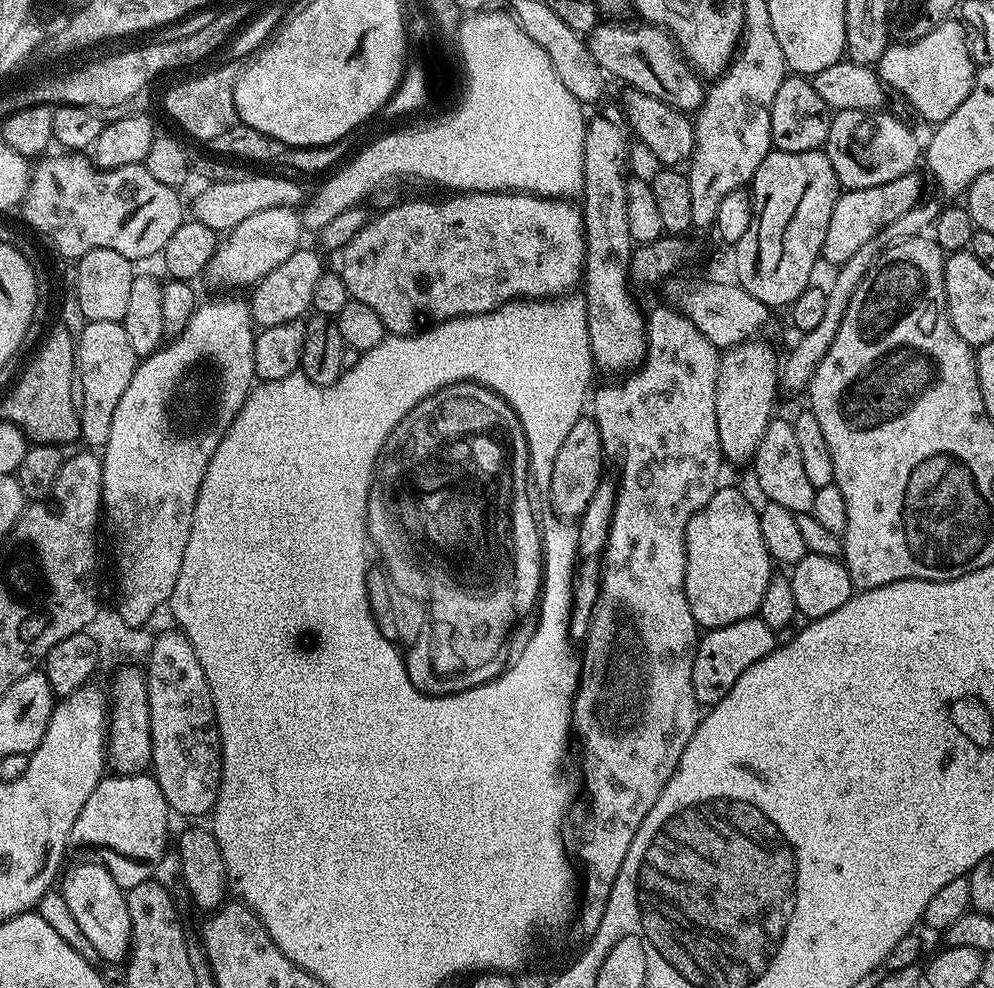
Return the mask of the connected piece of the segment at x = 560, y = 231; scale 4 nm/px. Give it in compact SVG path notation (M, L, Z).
M470 192L467 194L452 194L449 200L418 200L416 202L408 202L406 204L400 204L397 208L388 208L380 217L371 219L368 225L360 230L358 234L354 234L354 238L350 238L350 242L339 253L340 265L338 265L338 271L340 276L346 282L348 287L348 294L351 299L362 302L366 306L370 306L370 310L374 310L374 314L378 314L378 318L382 318L385 329L393 336L414 336L418 332L423 332L437 324L442 324L446 320L453 320L456 316L477 316L478 314L486 314L487 312L493 312L496 308L503 307L504 304L510 304L522 300L551 300L553 298L559 298L565 294L571 293L572 288L581 283L584 274L584 264L586 257L586 247L584 240L584 214L579 207L576 208L571 199L568 198L549 198L547 196L529 196L526 192Z

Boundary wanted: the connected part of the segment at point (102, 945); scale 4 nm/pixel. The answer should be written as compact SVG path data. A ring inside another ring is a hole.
M92 863L96 864L76 864L72 869L69 867L59 881L58 890L66 898L70 910L74 914L74 922L78 922L78 927L81 928L82 934L86 934L90 946L94 946L94 950L98 950L100 960L109 965L120 966L127 961L128 954L132 950L132 923L130 922L128 897L125 889L119 888L116 884L116 878L111 867L104 865L103 868L100 865L103 863Z

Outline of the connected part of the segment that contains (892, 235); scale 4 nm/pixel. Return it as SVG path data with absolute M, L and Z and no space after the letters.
M921 202L904 214L902 218L898 218L890 226L884 227L870 242L862 246L862 249L858 250L852 258L837 268L835 268L835 265L823 260L823 258L814 262L813 269L810 270L810 282L808 285L822 290L822 294L826 297L826 314L822 317L822 326L818 326L818 330L810 330L803 333L799 337L800 341L793 346L792 353L788 356L788 361L786 359L783 361L782 384L785 389L788 387L790 391L800 393L807 389L808 384L818 370L818 366L826 358L826 354L838 334L840 323L849 308L850 298L853 296L854 290L863 282L866 274L875 264L877 257L886 251L887 248L893 246L894 243L921 235L925 230L928 230L924 228L930 227L931 224L933 227L937 223L941 212L942 208L939 208L938 205Z

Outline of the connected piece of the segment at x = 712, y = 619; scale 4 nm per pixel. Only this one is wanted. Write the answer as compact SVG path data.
M721 487L710 498L710 502L702 510L690 518L686 526L686 578L684 593L686 602L690 602L690 614L694 614L697 625L701 629L711 630L730 626L739 620L745 620L758 613L767 586L774 577L774 561L766 550L766 542L762 538L760 514L756 513L740 493L739 487Z

